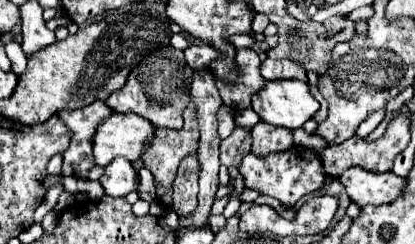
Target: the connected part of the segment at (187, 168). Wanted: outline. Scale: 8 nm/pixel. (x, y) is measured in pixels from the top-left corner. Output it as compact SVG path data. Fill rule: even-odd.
M197 153L181 159L177 177L173 181L173 209L179 215L189 215L197 207L197 179L199 179Z

